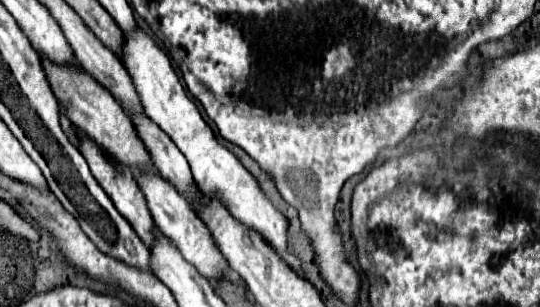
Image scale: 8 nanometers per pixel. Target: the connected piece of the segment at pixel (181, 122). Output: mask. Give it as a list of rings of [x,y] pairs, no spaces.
[[[136,27],[136,33],[124,33],[124,49],[120,49],[120,53],[124,53],[124,57],[120,57],[120,63],[124,65],[124,69],[128,69],[128,75],[136,83],[136,93],[140,93],[140,103],[144,105],[146,115],[164,133],[168,133],[168,137],[184,153],[198,187],[204,193],[222,199],[240,223],[262,233],[262,237],[280,253],[280,257],[300,277],[304,277],[306,273],[302,269],[302,261],[286,251],[286,233],[288,233],[286,217],[274,209],[274,205],[268,201],[268,197],[262,193],[262,189],[258,187],[254,177],[244,169],[244,165],[226,147],[218,143],[212,129],[202,119],[196,103],[188,99],[168,55],[140,27]]]

